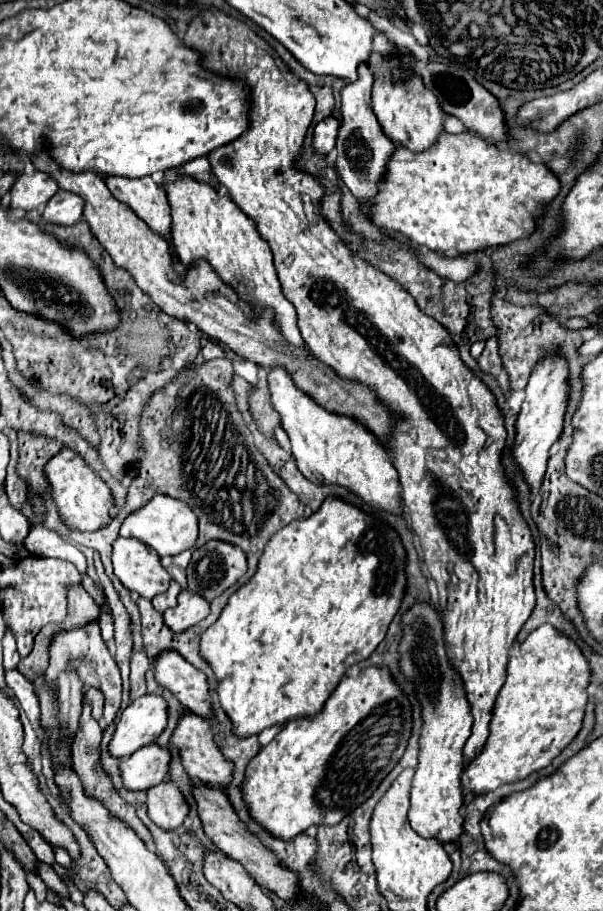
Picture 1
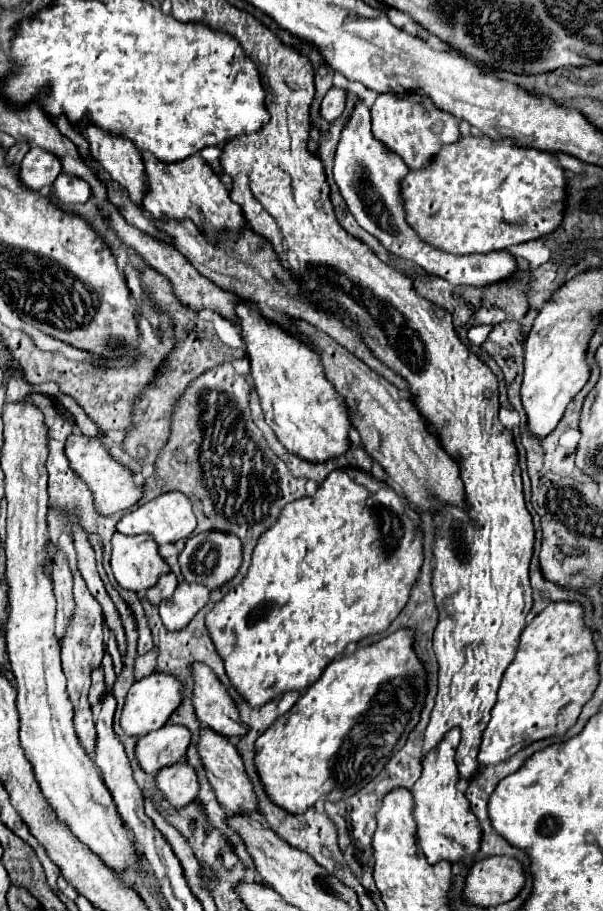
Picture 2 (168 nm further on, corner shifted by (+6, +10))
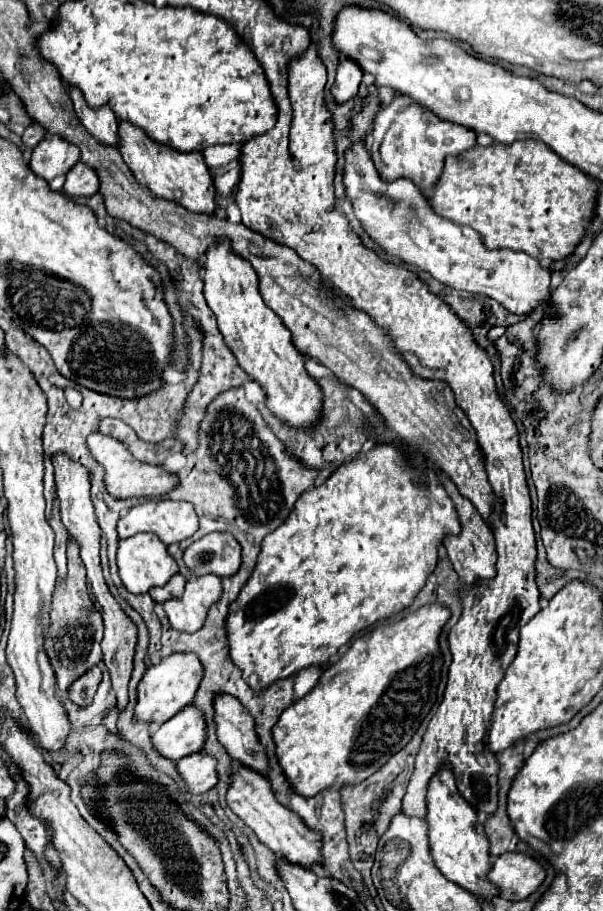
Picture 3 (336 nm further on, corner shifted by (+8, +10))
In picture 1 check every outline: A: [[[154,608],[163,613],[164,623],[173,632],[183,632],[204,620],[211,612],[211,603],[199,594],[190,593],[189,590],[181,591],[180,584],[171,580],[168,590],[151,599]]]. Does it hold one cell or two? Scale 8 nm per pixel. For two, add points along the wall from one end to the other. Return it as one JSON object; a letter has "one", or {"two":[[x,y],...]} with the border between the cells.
{"A":{"two":[[180,590],[177,593],[175,605],[167,607],[162,612]]}}

